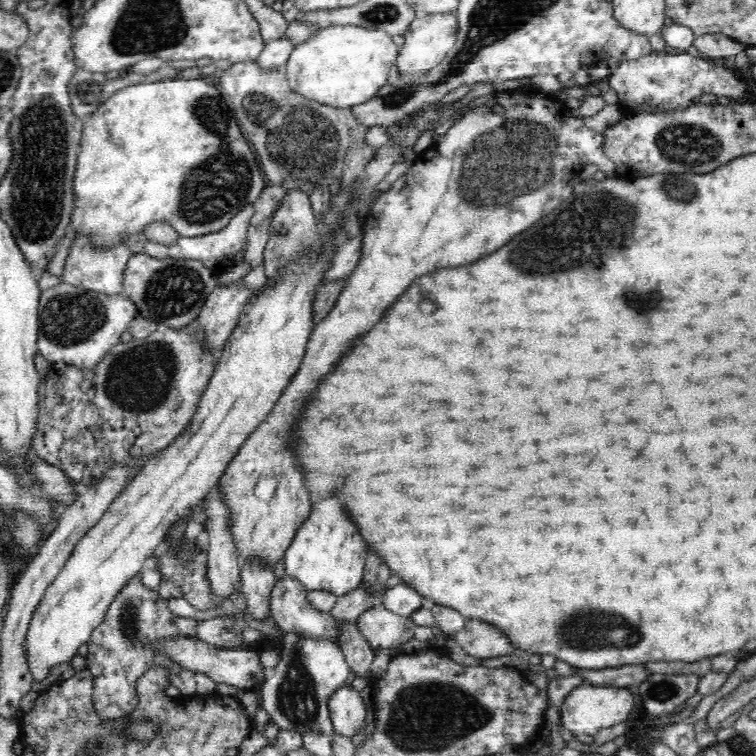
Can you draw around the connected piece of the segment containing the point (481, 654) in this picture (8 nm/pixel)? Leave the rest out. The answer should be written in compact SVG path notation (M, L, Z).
M466 622L466 626L454 632L454 642L458 642L468 654L476 658L498 658L506 656L512 650L510 640L502 630L494 630L494 626L486 622Z

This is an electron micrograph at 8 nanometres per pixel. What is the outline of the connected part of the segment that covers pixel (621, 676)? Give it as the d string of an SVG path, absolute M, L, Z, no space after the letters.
M628 664L618 668L604 668L604 670L586 670L586 668L574 668L576 676L584 680L584 684L590 686L608 686L608 688L632 688L638 696L640 684L650 676L644 672L644 666L640 664Z

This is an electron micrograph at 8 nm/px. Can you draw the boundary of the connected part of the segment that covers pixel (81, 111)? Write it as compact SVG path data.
M78 68L70 84L70 100L72 100L74 114L78 118L92 116L100 108L100 104L104 104L118 90L128 88L130 84L132 82L126 82L126 78L108 80L104 74L94 74Z

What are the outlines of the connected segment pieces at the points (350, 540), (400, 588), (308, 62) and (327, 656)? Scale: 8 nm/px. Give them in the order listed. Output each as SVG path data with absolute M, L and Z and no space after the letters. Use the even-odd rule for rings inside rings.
M326 498L326 502L312 506L308 520L302 522L286 552L286 574L298 580L308 592L330 592L336 598L346 596L362 584L366 574L366 542L362 542L358 526L346 518L346 510L342 510L338 498Z
M400 582L394 588L386 590L382 604L398 616L412 616L420 608L428 606L428 600L420 592L416 592L412 586L408 586L406 582Z
M330 26L320 30L318 34L312 34L310 40L294 48L290 62L288 62L288 82L290 88L314 102L328 104L330 108L336 110L350 110L352 106L360 106L368 100L372 100L388 82L390 70L398 58L400 50L390 38L390 34L382 34L380 30L370 30L370 28L360 28L360 26Z
M274 618L264 620L252 620L250 628L258 630L264 638L276 638L280 642L280 662L278 666L268 674L268 678L262 682L262 706L270 714L270 720L280 726L280 730L292 730L294 734L306 734L306 732L318 732L328 738L334 736L334 722L330 718L330 696L344 686L350 674L350 666L346 660L346 654L342 646L334 638L314 638L314 636L302 636L294 632L282 630Z

